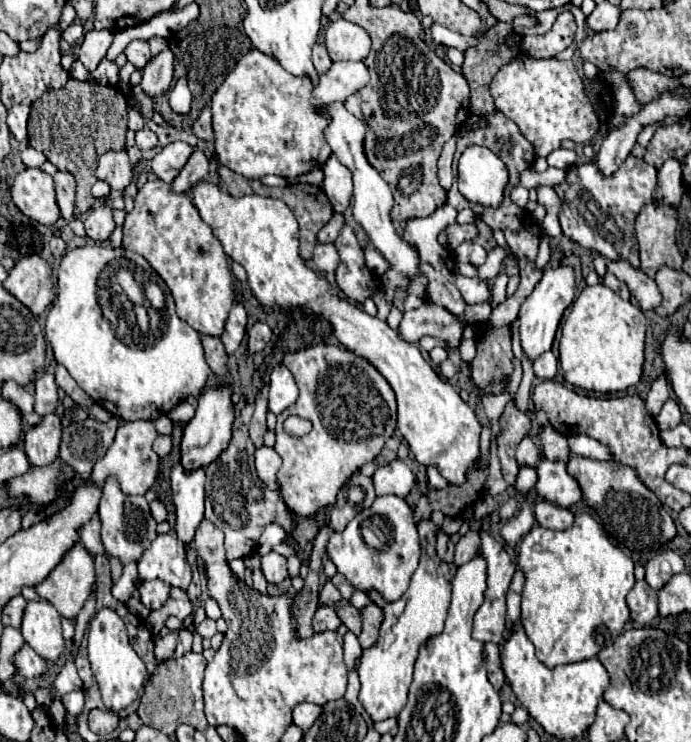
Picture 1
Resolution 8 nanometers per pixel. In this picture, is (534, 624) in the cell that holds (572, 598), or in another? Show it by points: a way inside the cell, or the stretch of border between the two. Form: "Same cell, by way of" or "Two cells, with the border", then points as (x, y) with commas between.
Same cell, by way of (556, 614)

